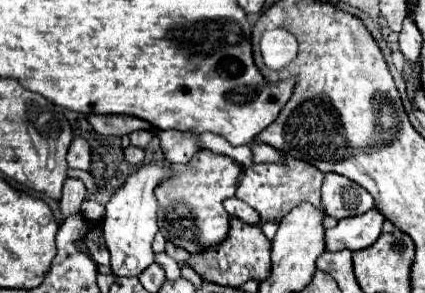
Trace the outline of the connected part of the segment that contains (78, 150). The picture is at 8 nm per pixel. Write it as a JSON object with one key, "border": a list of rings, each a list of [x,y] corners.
{"border":[[[75,137],[69,153],[67,153],[67,163],[71,169],[81,169],[81,171],[89,171],[89,163],[91,163],[91,147],[87,143],[85,137]]]}

